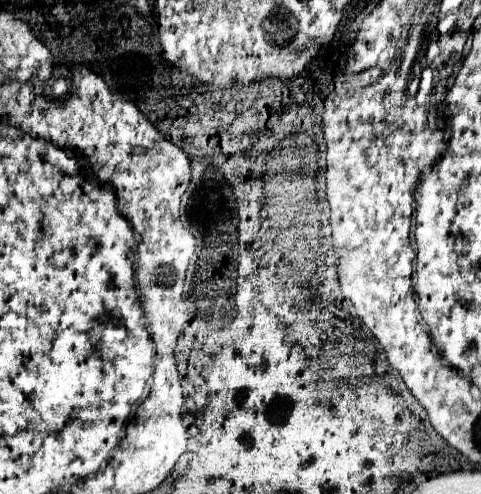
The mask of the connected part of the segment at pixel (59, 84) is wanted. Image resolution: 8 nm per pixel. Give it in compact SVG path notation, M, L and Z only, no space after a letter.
M60 76L60 78L54 80L54 86L52 86L52 96L54 96L54 98L62 98L62 96L66 96L68 90L70 90L70 80L68 80L68 78Z

